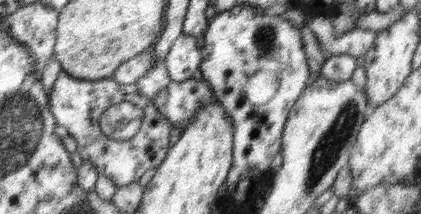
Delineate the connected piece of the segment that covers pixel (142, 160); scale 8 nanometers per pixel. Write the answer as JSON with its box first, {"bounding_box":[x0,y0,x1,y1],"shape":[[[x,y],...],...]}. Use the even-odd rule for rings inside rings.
{"bounding_box":[49,71,170,188],"shape":[[[61,71],[52,86],[49,109],[60,131],[65,131],[78,143],[77,152],[83,163],[96,167],[99,176],[107,176],[117,188],[138,182],[150,168],[158,168],[170,149],[170,131],[163,114],[160,114],[151,100],[138,92],[136,84],[116,84],[112,79],[84,81],[74,79]],[[120,102],[131,102],[144,111],[142,126],[128,140],[114,140],[107,137],[100,128],[99,116],[109,107]]]}

